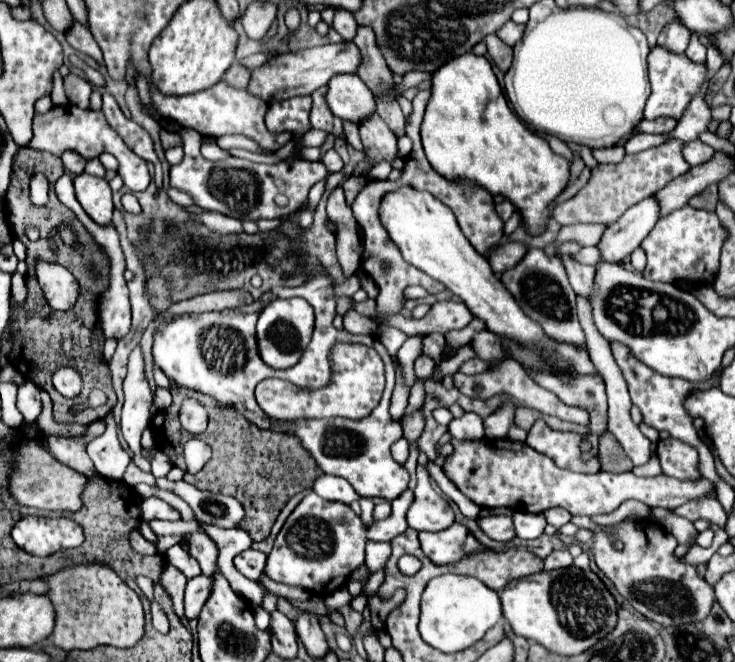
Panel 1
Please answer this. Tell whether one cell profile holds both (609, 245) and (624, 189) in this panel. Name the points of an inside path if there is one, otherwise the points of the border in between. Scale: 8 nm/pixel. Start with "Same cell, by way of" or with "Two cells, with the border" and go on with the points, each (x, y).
Two cells, with the border (607, 227), (616, 222), (620, 216), (623, 216), (624, 212), (628, 211), (628, 208), (655, 195)

